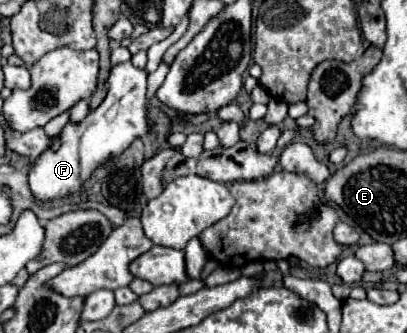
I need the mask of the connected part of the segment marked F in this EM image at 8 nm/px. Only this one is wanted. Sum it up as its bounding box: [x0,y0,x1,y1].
[27,62,149,204]

